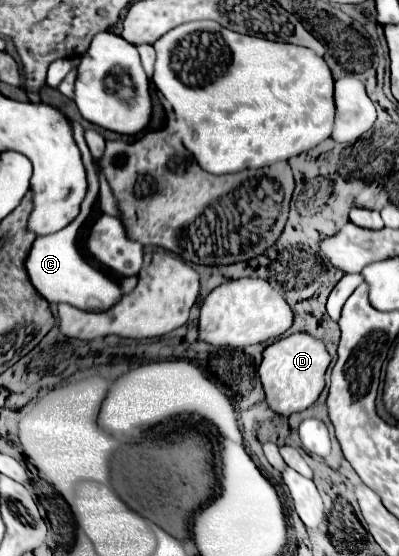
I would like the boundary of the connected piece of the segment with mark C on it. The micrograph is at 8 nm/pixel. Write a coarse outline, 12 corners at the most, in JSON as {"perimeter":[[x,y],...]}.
{"perimeter":[[86,170],[80,214],[36,238],[24,266],[48,302],[102,312],[122,290],[76,246],[98,196]]}

